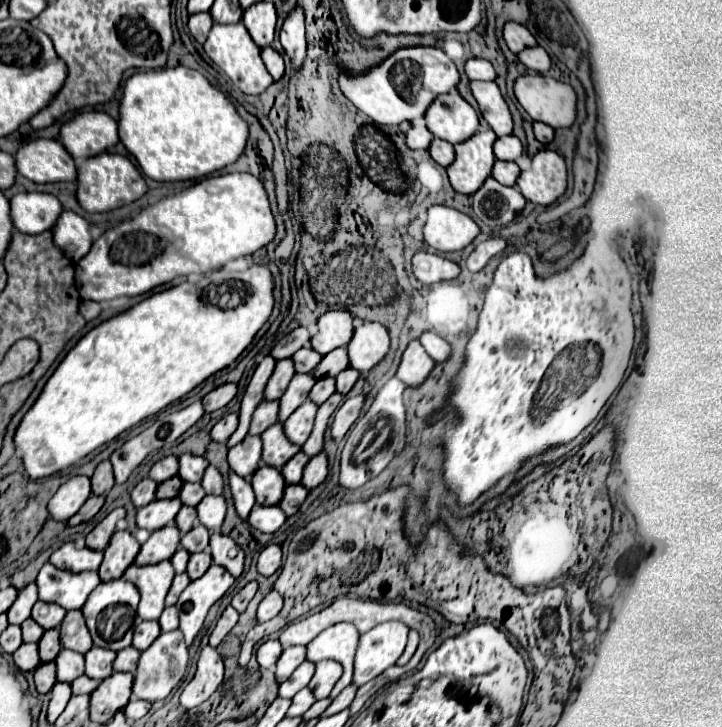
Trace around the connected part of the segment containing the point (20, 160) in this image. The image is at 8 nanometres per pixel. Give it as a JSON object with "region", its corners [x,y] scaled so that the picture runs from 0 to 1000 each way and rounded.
{"region":[[[50,190],[30,201],[22,212],[22,231],[25,239],[53,253],[105,248],[108,242],[102,217],[80,193],[66,190]]]}

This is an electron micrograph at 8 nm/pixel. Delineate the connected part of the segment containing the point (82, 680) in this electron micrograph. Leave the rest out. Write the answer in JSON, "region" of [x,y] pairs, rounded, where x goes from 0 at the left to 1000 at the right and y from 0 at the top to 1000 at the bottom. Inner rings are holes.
{"region":[[[111,930],[105,933],[105,938],[100,938],[100,952],[102,955],[127,955],[136,946],[139,938],[122,933],[122,930]]]}

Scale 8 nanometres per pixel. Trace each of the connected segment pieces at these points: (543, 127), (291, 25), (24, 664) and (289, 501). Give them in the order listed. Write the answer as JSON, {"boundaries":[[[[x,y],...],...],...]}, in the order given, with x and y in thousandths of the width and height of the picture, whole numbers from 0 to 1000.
{"boundaries":[[[[740,168],[740,184],[751,198],[762,198],[767,190],[767,176],[762,176],[759,171],[751,171],[751,168]]],[[[410,8],[393,28],[388,41],[388,58],[402,77],[407,94],[416,94],[424,77],[424,50],[421,50],[421,14]]],[[[30,886],[17,902],[19,902],[22,916],[33,924],[39,924],[39,922],[44,924],[58,913],[58,908],[53,902],[53,886]]],[[[402,666],[393,677],[393,688],[388,691],[388,699],[399,707],[399,710],[407,710],[410,702],[416,699],[416,693],[424,688],[427,682],[427,671],[421,671],[418,666]]]]}

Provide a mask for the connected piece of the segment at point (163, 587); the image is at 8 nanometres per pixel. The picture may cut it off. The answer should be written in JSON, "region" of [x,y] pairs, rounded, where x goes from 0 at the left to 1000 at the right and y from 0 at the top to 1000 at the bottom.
{"region":[[[222,773],[216,779],[188,779],[183,776],[183,781],[177,781],[177,787],[169,792],[177,801],[186,801],[194,809],[194,836],[191,836],[191,847],[197,853],[219,853],[224,839],[230,836],[227,825],[230,817],[238,806],[238,795],[241,795],[241,781],[235,773]]]}

